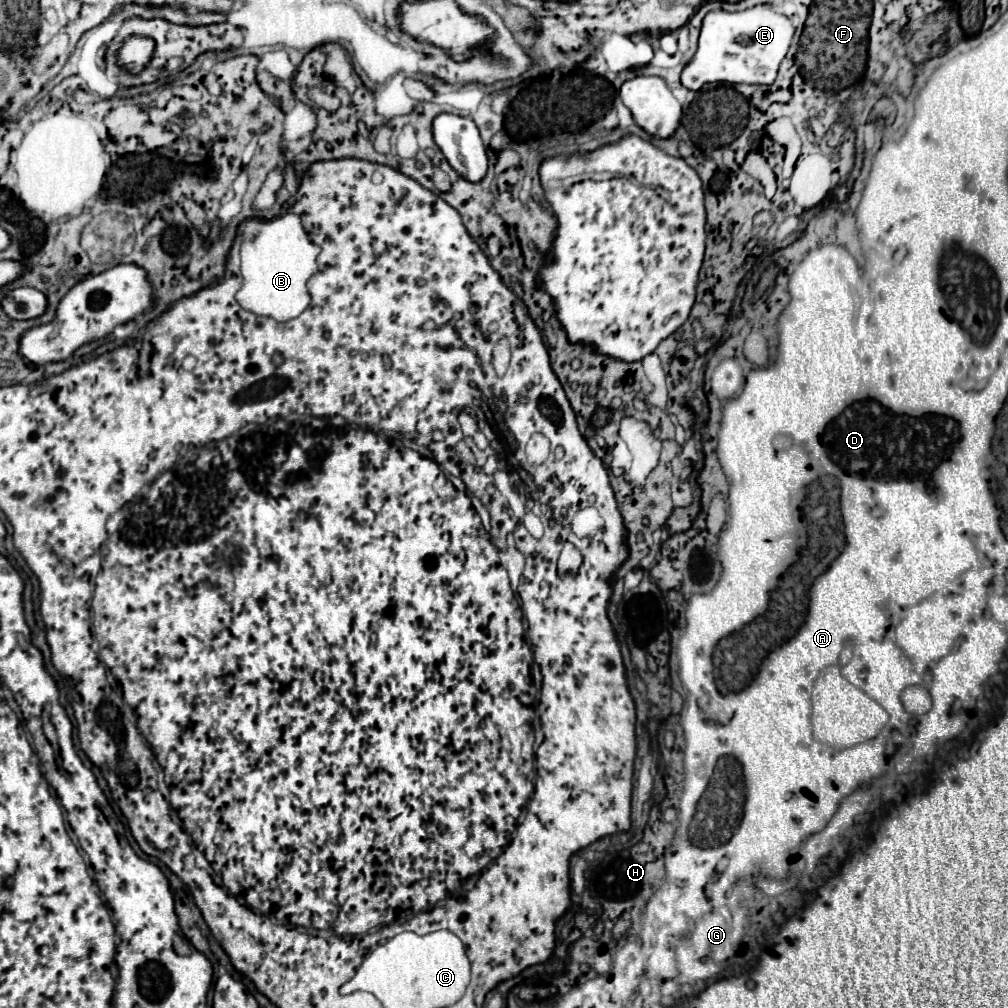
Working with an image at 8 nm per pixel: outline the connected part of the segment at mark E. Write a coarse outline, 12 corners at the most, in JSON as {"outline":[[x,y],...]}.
{"outline":[[708,12],[682,84],[770,86],[792,20]]}

